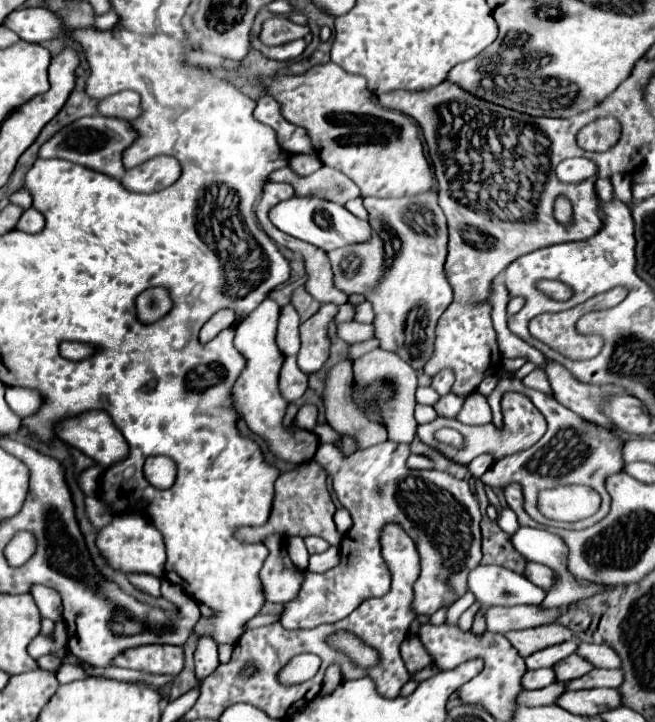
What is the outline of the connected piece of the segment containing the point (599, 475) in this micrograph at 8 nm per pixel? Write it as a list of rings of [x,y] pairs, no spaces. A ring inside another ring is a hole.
[[[501,371],[499,373],[499,383],[495,387],[495,391],[489,395],[489,405],[493,409],[493,425],[501,425],[501,397],[507,391],[519,391],[527,397],[531,397],[531,401],[535,403],[535,407],[545,415],[547,419],[547,433],[527,451],[521,453],[513,453],[509,457],[503,457],[501,461],[495,461],[481,477],[481,481],[489,487],[505,487],[509,483],[521,483],[523,487],[523,505],[525,511],[531,515],[531,519],[535,519],[537,523],[549,525],[549,527],[561,527],[561,529],[585,529],[595,525],[597,521],[601,521],[607,513],[609,513],[609,505],[611,505],[611,497],[605,491],[605,479],[613,473],[623,471],[623,461],[621,461],[621,449],[623,449],[623,441],[621,437],[617,437],[613,431],[599,427],[595,423],[589,423],[585,419],[581,419],[577,413],[573,413],[571,409],[563,407],[553,395],[547,393],[537,393],[535,389],[529,389],[523,385],[523,381],[519,377],[515,377],[511,371]],[[549,469],[565,469],[565,485],[567,483],[583,483],[583,485],[597,485],[597,493],[601,495],[603,503],[601,509],[597,511],[597,515],[585,519],[585,521],[577,521],[577,523],[559,523],[559,521],[549,521],[547,517],[543,517],[537,509],[537,493],[541,489],[553,487],[559,481],[555,479],[555,473],[551,473]]]

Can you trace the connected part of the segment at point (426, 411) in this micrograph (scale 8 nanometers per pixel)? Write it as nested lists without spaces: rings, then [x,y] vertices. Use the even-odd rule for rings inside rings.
[[[417,405],[415,407],[415,419],[417,423],[427,423],[427,421],[433,421],[437,417],[435,409],[429,407],[429,405]]]

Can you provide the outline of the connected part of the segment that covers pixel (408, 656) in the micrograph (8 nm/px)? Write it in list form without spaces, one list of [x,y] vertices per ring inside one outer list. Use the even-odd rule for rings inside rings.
[[[409,635],[403,641],[403,645],[401,645],[401,657],[403,657],[405,667],[407,667],[407,671],[411,675],[433,663],[433,657],[429,657],[429,653],[425,653],[425,647],[421,645],[421,639],[417,635]]]

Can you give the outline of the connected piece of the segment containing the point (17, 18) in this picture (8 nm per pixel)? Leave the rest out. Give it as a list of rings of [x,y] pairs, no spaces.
[[[42,7],[15,10],[6,17],[4,24],[11,25],[11,31],[29,43],[47,41],[63,34],[61,19]]]

